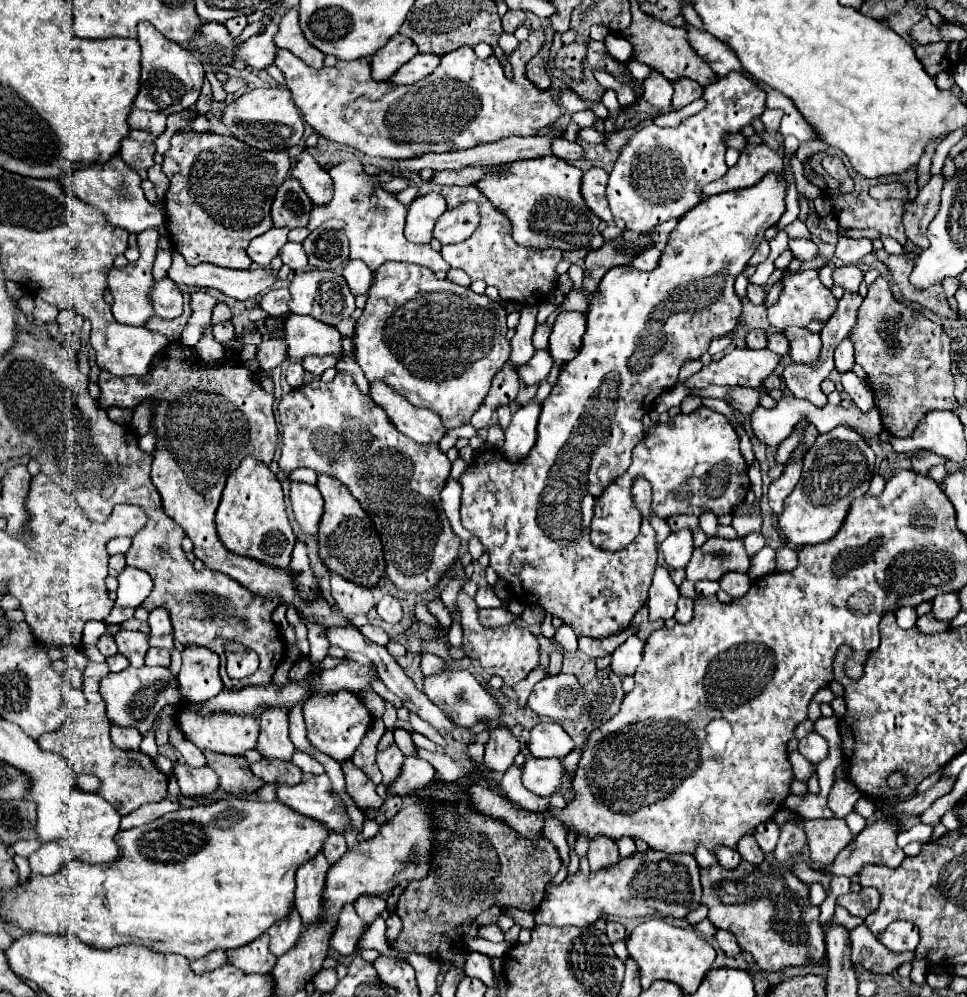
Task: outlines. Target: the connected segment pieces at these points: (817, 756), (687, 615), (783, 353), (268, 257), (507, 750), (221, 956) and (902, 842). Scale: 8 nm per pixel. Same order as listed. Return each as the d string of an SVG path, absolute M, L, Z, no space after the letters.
M812 732L812 734L808 734L806 738L800 740L798 752L800 752L806 760L818 764L818 762L822 762L822 760L828 756L828 740L822 738L820 734Z
M680 596L680 600L678 600L678 610L676 610L676 614L674 614L674 620L676 620L678 624L686 624L686 622L690 622L692 612L694 612L694 602L692 602L690 598Z
M768 334L768 348L770 348L772 352L776 352L782 360L786 360L788 354L790 354L790 344L788 344L788 340L786 340L784 334L782 334L782 336L778 336L778 334Z
M270 228L270 230L264 232L262 236L254 238L254 240L250 242L248 250L246 250L248 256L250 256L250 260L252 260L254 264L266 268L266 266L272 262L272 258L278 256L280 248L288 242L288 240L286 240L286 234L288 234L286 228Z
M494 728L490 732L490 740L486 744L484 766L494 774L504 774L512 764L516 754L520 752L520 742L512 736L510 728Z
M214 950L210 952L208 956L202 956L200 960L192 960L190 962L190 968L196 972L196 974L206 974L206 972L212 972L220 966L228 964L228 958L226 958L226 952L224 950Z
M918 822L918 824L914 824L910 830L906 830L906 832L900 832L900 834L898 834L898 846L900 846L900 848L904 848L908 842L914 842L914 840L916 840L916 842L920 842L920 844L926 844L926 842L930 840L932 832L934 832L934 826Z

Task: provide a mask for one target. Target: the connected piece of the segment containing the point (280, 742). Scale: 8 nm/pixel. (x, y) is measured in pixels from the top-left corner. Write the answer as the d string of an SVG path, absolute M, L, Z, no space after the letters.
M262 712L260 714L260 738L256 748L264 758L292 760L294 744L288 736L287 712Z

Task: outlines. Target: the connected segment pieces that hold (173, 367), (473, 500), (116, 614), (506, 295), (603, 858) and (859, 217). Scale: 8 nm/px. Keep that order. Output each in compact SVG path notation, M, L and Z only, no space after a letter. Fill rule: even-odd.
M170 342L166 346L166 364L158 372L150 370L150 380L138 380L136 376L118 378L102 372L98 378L100 398L98 406L134 408L144 398L154 396L156 404L152 408L152 426L158 432L158 442L154 450L152 464L152 484L162 496L162 506L168 516L172 516L194 542L194 554L210 570L218 570L234 578L244 588L254 594L276 596L280 602L300 610L308 622L320 626L350 626L350 620L332 606L324 596L314 600L302 600L298 594L294 574L290 570L272 568L260 564L254 558L242 558L220 542L214 516L232 470L238 468L242 458L254 454L264 464L270 464L278 444L278 430L274 424L274 396L264 392L256 382L256 376L242 366L234 366L232 360L224 368L204 368L196 364L196 352L182 342Z
M764 176L752 188L710 196L678 220L658 268L652 272L642 272L632 266L610 268L590 298L588 326L578 356L562 366L556 386L542 402L538 440L526 460L510 464L496 448L486 448L460 478L462 526L482 542L498 578L510 586L516 600L542 606L572 626L576 636L606 638L618 634L648 598L650 580L656 570L656 542L650 524L650 516L654 514L652 486L644 478L632 486L634 502L642 514L642 528L628 548L614 554L606 554L590 544L588 528L596 496L602 494L602 488L612 478L618 478L630 466L632 448L644 438L642 418L652 410L654 400L664 390L678 384L680 366L708 352L712 338L736 328L742 304L734 294L734 280L756 252L756 244L762 242L764 232L784 214L784 194L784 178ZM674 290L678 290L678 300L670 300Z
M114 606L112 608L112 616L110 618L106 618L106 624L122 624L124 620L128 620L128 618L132 618L134 616L134 608L118 608L118 606Z
M442 186L440 192L448 204L448 210L460 206L462 202L476 202L480 206L480 226L478 230L460 244L450 244L442 248L444 260L452 268L468 272L472 280L484 280L496 286L502 300L512 300L520 304L540 304L556 288L556 266L562 260L562 252L552 248L552 252L542 252L534 248L522 248L512 238L512 224L504 212L494 208L494 204L476 186Z
M598 836L598 840L594 840L594 844L590 844L588 850L588 862L592 872L616 866L620 862L620 854L616 848L614 840L606 840L606 836Z
M848 168L848 172L850 172L852 180L856 182L854 192L844 194L844 196L832 194L832 204L834 204L834 214L838 218L838 224L844 226L844 228L874 228L880 234L892 236L900 244L906 244L906 234L904 234L904 226L902 226L902 214L904 214L906 202L912 202L916 198L916 194L918 194L916 172L904 172L896 180L896 182L900 182L900 184L904 184L908 188L908 200L874 200L874 198L870 198L868 190L870 190L870 186L878 184L878 180L866 180L864 176L858 176L858 172L854 172L852 168Z

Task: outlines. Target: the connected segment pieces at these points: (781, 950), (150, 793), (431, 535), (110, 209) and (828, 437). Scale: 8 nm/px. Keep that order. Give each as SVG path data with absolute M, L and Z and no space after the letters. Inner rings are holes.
M746 860L740 862L738 868L726 870L720 864L702 870L702 904L708 906L708 920L716 928L724 928L736 934L736 940L742 950L750 952L756 964L762 970L776 972L784 966L800 966L808 962L822 962L826 956L826 934L818 922L820 908L814 908L808 902L808 886L800 882L788 868L762 862L762 866L752 866Z
M90 662L84 670L84 694L88 698L86 708L72 710L68 720L62 724L58 732L46 734L40 740L40 748L44 752L54 752L66 758L70 768L76 776L80 774L94 774L100 778L98 794L114 806L120 816L130 814L132 810L140 808L146 802L160 802L168 796L168 776L164 776L152 762L150 756L144 752L120 750L112 744L108 736L108 718L106 718L106 704L100 696L100 680L108 676L108 664L94 664ZM104 784L104 788L102 788Z
M338 372L332 382L322 382L318 378L302 388L290 390L280 398L278 412L282 424L280 470L292 474L296 468L304 466L312 468L316 474L338 478L372 518L382 540L386 576L390 582L402 592L422 594L434 590L458 560L460 548L440 504L440 492L450 476L448 456L434 444L420 446L398 432L386 412L378 408L370 396L360 394L352 376L344 372Z
M118 154L106 164L96 164L64 176L64 186L72 196L78 196L80 200L96 206L100 212L104 212L106 220L112 226L124 228L128 234L140 234L148 228L158 228L164 224L164 210L146 200L140 188L140 176L132 168L128 168Z
M840 424L834 430L820 434L812 448L806 452L800 482L796 484L794 492L786 498L784 512L778 518L778 524L784 530L786 538L796 546L818 544L834 538L848 516L850 502L868 492L870 480L874 476L874 462L876 462L874 450L854 428Z

